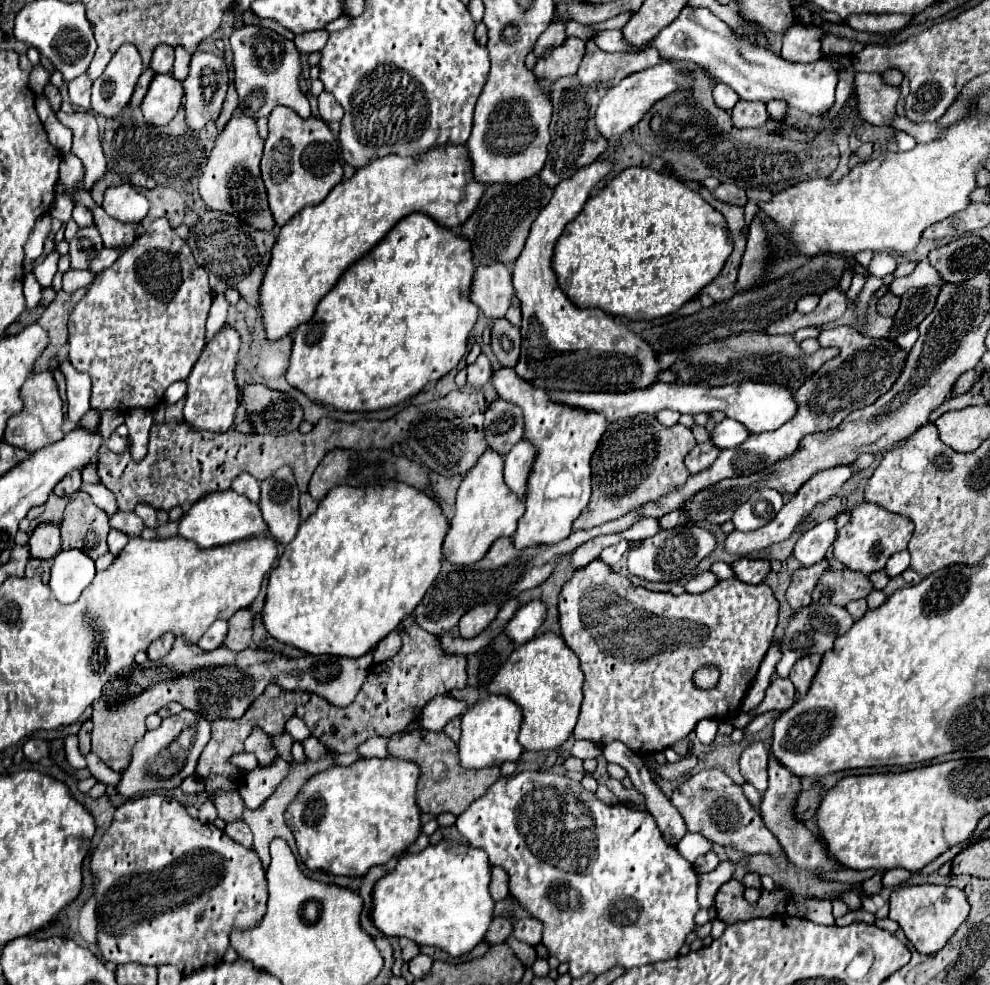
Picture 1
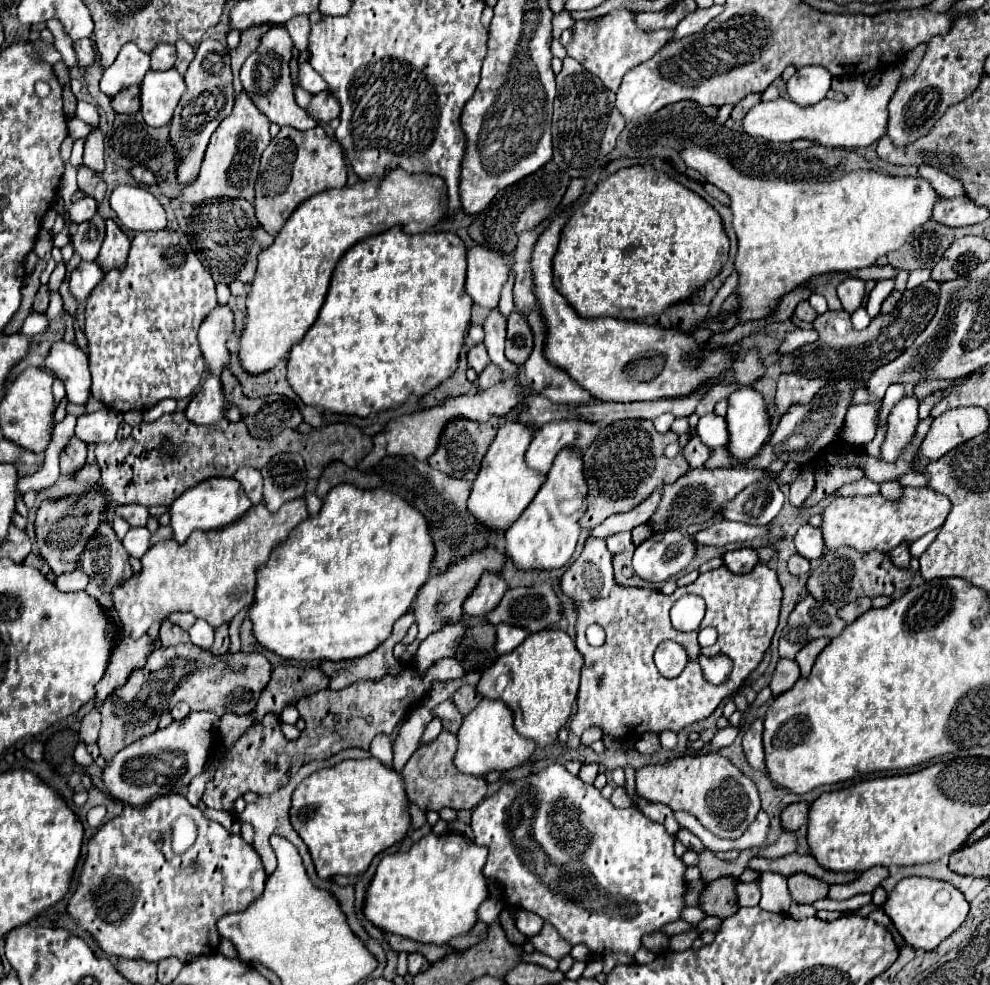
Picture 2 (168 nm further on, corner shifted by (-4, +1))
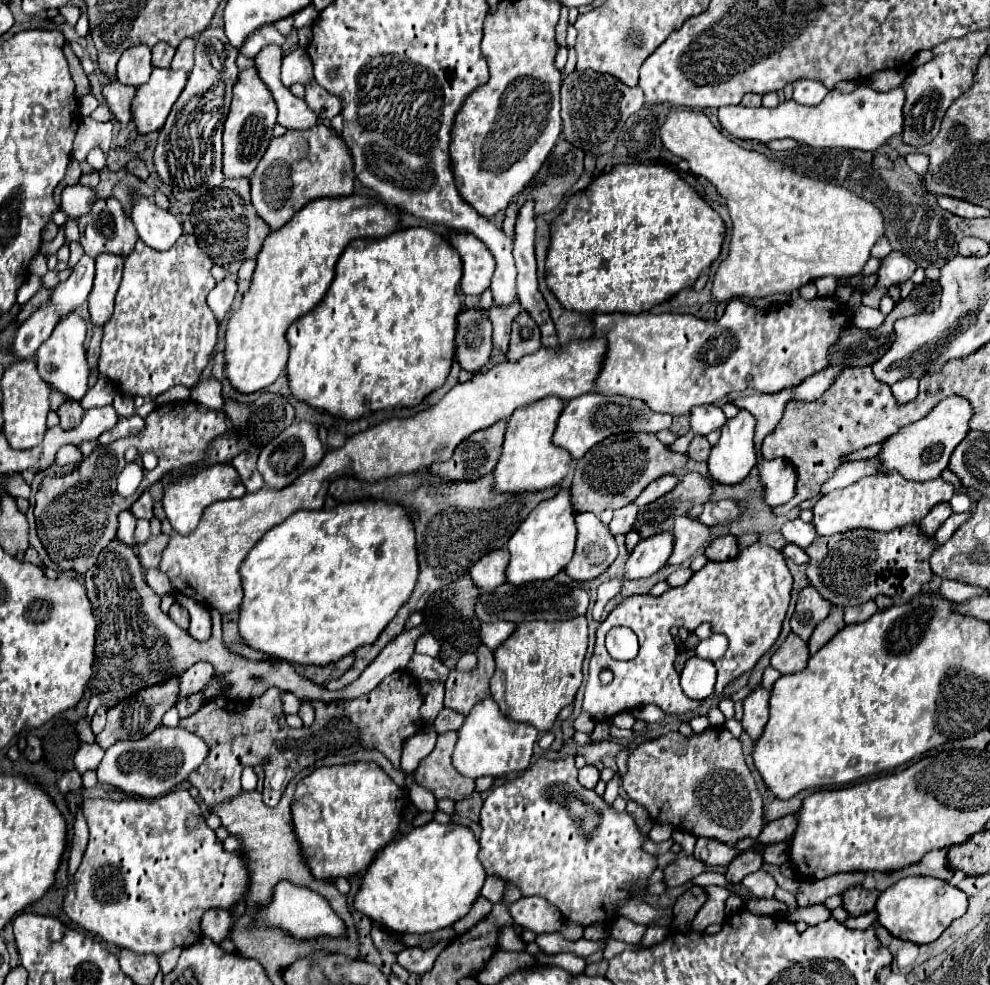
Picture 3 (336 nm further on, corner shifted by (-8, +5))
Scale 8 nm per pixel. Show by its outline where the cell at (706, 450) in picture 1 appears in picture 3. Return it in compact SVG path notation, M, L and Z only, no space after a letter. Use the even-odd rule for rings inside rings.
M695 435L695 439L691 441L691 445L689 445L689 449L687 449L687 455L689 455L693 461L701 463L701 461L707 461L709 451L711 451L711 445L707 443L707 437Z

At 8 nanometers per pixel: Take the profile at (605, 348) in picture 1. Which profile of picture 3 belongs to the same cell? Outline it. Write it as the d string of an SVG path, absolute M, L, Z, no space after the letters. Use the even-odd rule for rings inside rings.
M835 297L825 299L797 299L795 303L775 305L771 309L755 311L739 299L729 301L725 315L719 321L701 321L693 315L677 313L607 313L591 315L593 319L593 339L601 335L607 343L605 359L601 371L595 379L595 391L599 395L625 395L635 397L647 403L653 411L683 415L697 405L709 405L721 399L731 391L755 389L761 393L779 393L781 389L795 387L815 371L827 367L827 351L831 343L837 341L841 327L851 319L845 303L839 303Z

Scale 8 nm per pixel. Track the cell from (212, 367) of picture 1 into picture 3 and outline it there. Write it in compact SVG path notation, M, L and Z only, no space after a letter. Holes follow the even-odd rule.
M227 275L221 283L215 285L215 289L209 293L207 297L207 305L211 307L215 319L221 323L227 315L227 311L231 309L233 297L237 293L237 277L235 275Z

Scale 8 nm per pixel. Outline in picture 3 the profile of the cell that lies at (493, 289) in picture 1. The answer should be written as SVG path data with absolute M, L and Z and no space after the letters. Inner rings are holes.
M457 233L449 239L449 243L459 251L463 261L463 279L461 291L465 295L481 295L489 289L491 275L495 271L495 259L483 241L475 239L471 233Z

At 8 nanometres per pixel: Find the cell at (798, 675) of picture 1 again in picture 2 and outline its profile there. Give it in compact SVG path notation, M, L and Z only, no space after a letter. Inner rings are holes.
M827 637L813 639L811 643L807 643L807 645L799 651L799 655L795 657L795 661L797 661L797 663L799 663L799 667L801 667L801 675L803 675L803 677L807 677L807 675L809 675L809 671L811 671L813 663L815 663L815 659L817 659L817 655L825 649L825 645L827 645L829 641L831 641L831 639L827 639Z

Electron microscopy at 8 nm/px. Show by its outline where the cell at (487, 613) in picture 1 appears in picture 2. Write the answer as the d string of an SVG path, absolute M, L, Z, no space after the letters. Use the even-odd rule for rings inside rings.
M485 571L479 579L479 583L475 585L475 589L469 593L467 601L463 603L463 611L467 617L477 617L477 615L485 615L487 611L491 611L491 607L495 607L495 603L499 603L499 599L503 597L503 593L507 591L507 583L501 575Z

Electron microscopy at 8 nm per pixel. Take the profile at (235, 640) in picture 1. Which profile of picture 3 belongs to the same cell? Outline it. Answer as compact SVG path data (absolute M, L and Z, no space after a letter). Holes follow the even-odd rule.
M195 663L195 667L189 667L183 675L181 675L181 693L179 699L197 693L203 689L203 685L215 675L215 669L211 667L211 663Z

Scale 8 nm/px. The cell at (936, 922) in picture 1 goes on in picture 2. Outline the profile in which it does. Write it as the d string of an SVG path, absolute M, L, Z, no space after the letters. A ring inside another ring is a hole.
M905 877L887 895L883 911L891 917L895 929L901 933L907 945L911 945L913 949L933 951L967 919L969 903L963 893L951 883L935 881L929 877Z

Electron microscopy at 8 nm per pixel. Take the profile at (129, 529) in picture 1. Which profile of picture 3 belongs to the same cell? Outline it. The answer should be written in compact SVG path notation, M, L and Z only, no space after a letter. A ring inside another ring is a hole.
M143 491L141 497L131 505L131 513L137 519L151 519L153 517L153 499L151 499L149 491Z

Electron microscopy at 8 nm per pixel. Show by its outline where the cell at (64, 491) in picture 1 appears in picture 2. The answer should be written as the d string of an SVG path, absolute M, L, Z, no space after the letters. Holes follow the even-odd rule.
M71 437L67 447L61 451L59 455L59 463L61 463L61 473L65 475L73 475L75 469L79 469L83 463L85 463L85 457L87 457L87 445L77 439L77 437Z

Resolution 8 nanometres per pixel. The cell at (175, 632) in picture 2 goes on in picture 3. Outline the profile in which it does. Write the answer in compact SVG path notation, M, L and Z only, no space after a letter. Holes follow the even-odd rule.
M173 603L171 609L169 609L169 617L171 617L171 621L175 625L179 625L181 629L187 631L187 627L189 627L189 613L187 613L185 607L181 607L179 603Z

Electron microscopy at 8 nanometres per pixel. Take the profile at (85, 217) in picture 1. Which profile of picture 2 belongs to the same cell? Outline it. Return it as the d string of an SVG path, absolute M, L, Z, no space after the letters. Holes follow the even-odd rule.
M83 197L83 199L77 199L73 203L69 203L69 219L75 221L75 223L83 223L87 219L91 219L95 213L97 213L97 201L91 199L91 197Z

